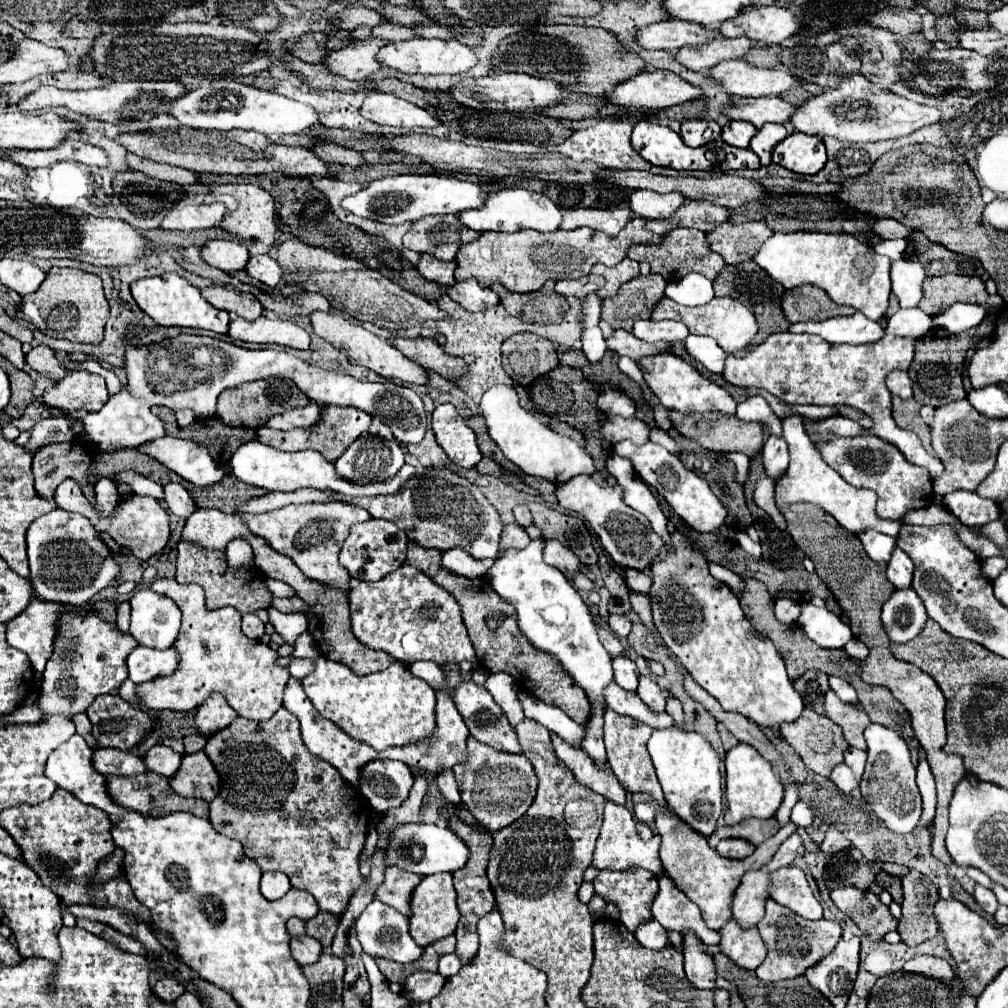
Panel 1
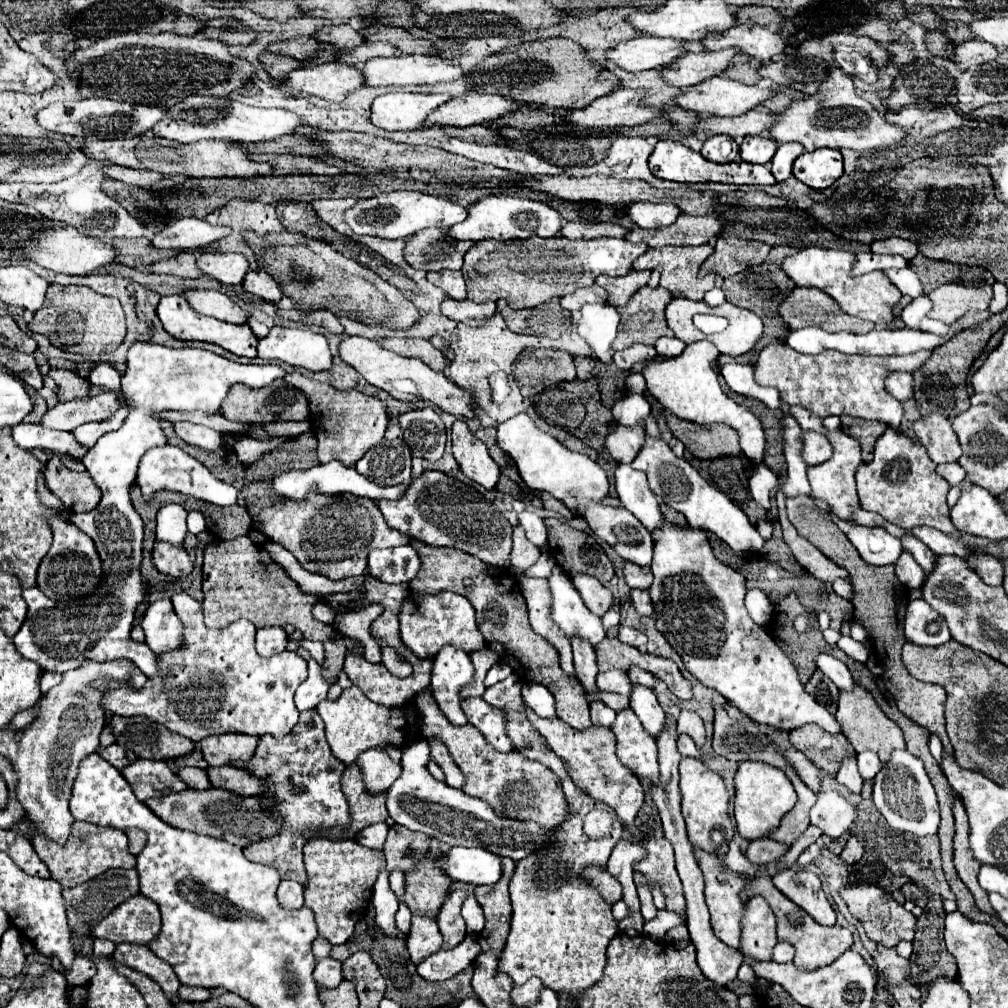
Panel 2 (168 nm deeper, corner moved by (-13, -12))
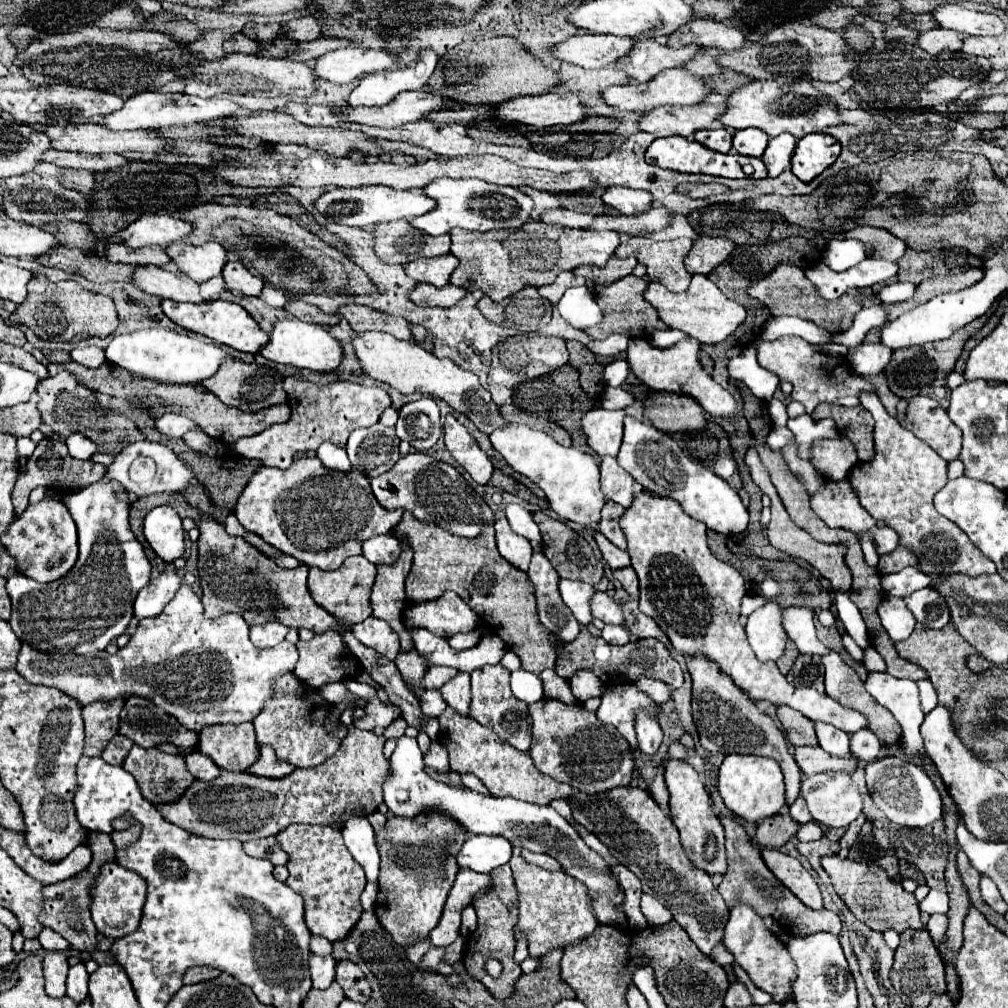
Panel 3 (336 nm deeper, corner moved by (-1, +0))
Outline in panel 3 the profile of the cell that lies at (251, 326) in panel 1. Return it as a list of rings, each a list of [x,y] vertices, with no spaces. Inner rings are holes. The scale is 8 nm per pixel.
[[[294,318],[294,320],[280,320],[274,324],[274,330],[270,332],[270,344],[262,348],[262,356],[272,362],[308,368],[314,372],[334,372],[344,358],[344,350],[342,344],[326,328],[318,324],[300,322]]]

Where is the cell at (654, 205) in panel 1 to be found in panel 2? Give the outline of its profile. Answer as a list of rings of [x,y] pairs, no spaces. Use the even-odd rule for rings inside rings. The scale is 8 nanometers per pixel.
[[[636,202],[628,208],[628,214],[640,228],[652,230],[652,228],[662,228],[662,226],[672,226],[680,216],[680,208],[676,208],[676,204]]]

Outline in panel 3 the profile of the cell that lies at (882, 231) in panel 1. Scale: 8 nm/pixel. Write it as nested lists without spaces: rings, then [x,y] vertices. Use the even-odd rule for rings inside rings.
[[[858,226],[854,230],[850,230],[846,234],[846,238],[856,238],[864,244],[864,250],[866,250],[866,256],[870,258],[882,258],[882,260],[892,260],[896,262],[898,258],[904,256],[904,250],[906,250],[906,244],[892,236],[890,232],[886,230],[880,230],[880,228],[868,228],[868,226]]]

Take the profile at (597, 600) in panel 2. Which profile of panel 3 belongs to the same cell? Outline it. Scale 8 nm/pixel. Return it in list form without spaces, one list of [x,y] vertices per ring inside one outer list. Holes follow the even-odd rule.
[[[596,592],[592,598],[592,614],[604,624],[624,626],[624,614],[618,602],[614,602],[606,592]]]

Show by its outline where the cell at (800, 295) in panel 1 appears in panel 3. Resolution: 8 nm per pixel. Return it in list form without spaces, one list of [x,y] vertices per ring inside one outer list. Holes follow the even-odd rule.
[[[778,264],[766,278],[748,286],[748,294],[752,298],[760,300],[770,310],[772,316],[798,316],[798,318],[818,324],[820,328],[824,328],[832,334],[848,330],[852,326],[856,312],[862,308],[860,298],[854,294],[844,294],[836,300],[820,298],[814,284],[804,276],[804,270],[794,264]]]

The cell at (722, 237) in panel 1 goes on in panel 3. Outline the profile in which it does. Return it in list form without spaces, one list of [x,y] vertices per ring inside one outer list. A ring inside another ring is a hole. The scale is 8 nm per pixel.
[[[700,236],[692,250],[688,252],[684,266],[690,274],[708,274],[712,272],[730,252],[734,250],[734,242],[728,238],[708,238]]]

